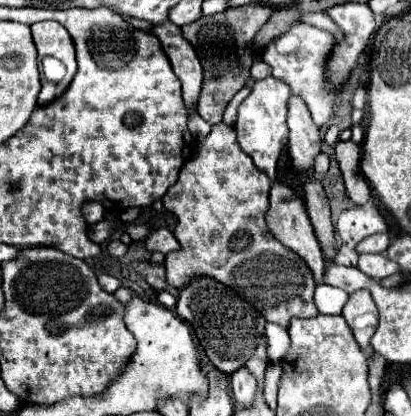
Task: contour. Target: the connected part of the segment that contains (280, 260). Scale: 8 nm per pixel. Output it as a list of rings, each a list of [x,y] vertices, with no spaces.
[[[225,123],[213,125],[207,139],[199,143],[195,155],[183,165],[177,183],[171,185],[165,197],[161,199],[163,205],[169,207],[179,219],[175,235],[177,241],[181,243],[179,251],[173,251],[165,257],[165,269],[167,269],[167,283],[177,289],[181,289],[185,281],[189,281],[195,275],[213,277],[223,285],[235,289],[269,323],[277,323],[287,329],[291,319],[295,317],[319,315],[313,301],[317,283],[313,281],[313,273],[307,267],[307,263],[269,233],[265,223],[265,213],[269,209],[269,189],[271,189],[271,179],[265,177],[265,173],[261,173],[253,165],[253,159],[237,145],[233,127]]]

